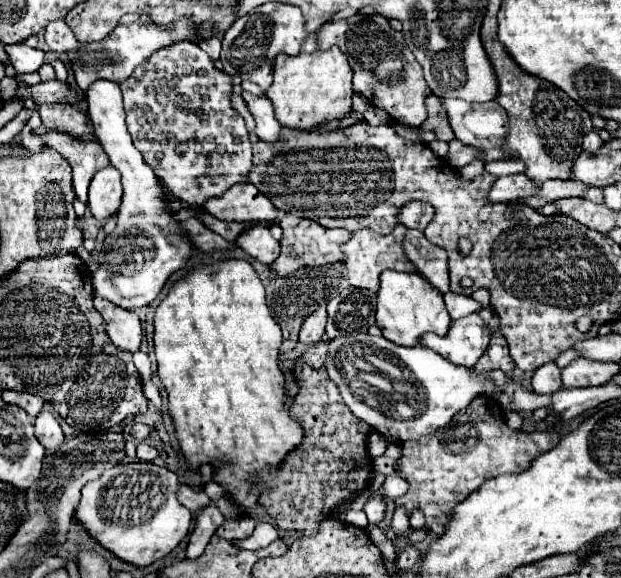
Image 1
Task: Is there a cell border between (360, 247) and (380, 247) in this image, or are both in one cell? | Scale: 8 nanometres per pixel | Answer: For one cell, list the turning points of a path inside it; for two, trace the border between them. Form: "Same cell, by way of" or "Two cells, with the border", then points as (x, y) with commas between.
Same cell, by way of (370, 245)

